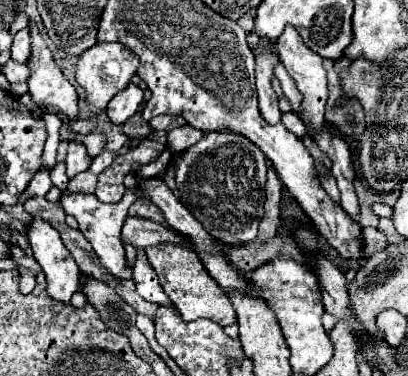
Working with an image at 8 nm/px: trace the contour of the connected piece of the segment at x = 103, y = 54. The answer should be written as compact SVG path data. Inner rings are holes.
M97 42L79 56L77 82L85 88L87 104L95 114L105 110L107 102L129 84L137 66L139 66L139 56L133 50L127 50L127 46L123 46L121 42Z

